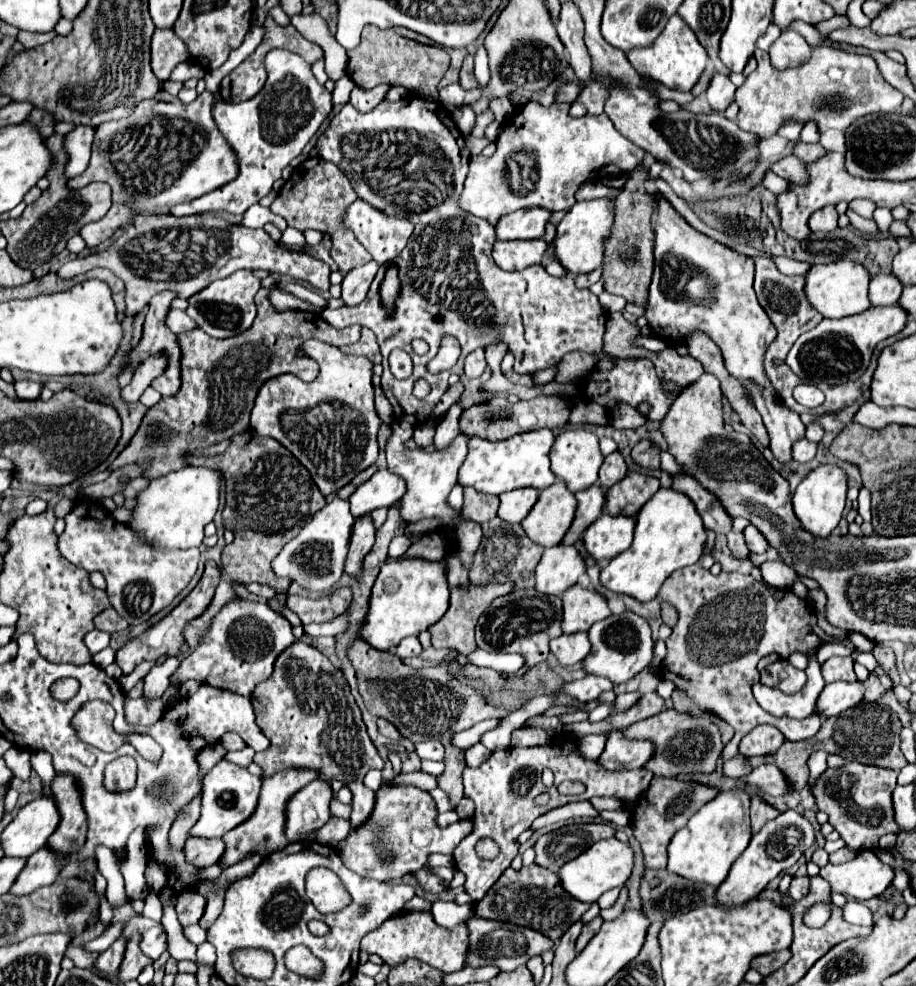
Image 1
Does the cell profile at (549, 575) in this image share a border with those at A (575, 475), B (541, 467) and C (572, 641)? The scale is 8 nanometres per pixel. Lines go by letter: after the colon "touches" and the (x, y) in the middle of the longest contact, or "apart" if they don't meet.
A: apart
B: apart
C: apart

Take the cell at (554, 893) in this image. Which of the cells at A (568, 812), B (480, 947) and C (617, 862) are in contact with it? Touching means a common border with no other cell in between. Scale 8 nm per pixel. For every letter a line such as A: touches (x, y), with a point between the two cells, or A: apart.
A: apart
B: touches (516, 924)
C: touches (569, 893)

